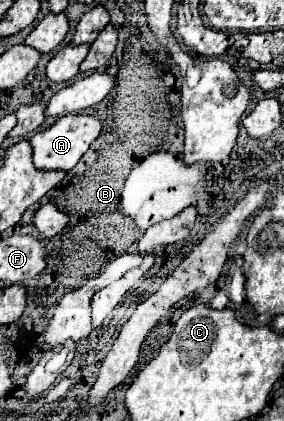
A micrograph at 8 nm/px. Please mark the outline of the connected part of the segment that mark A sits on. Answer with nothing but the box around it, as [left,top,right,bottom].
[28,115,102,171]

